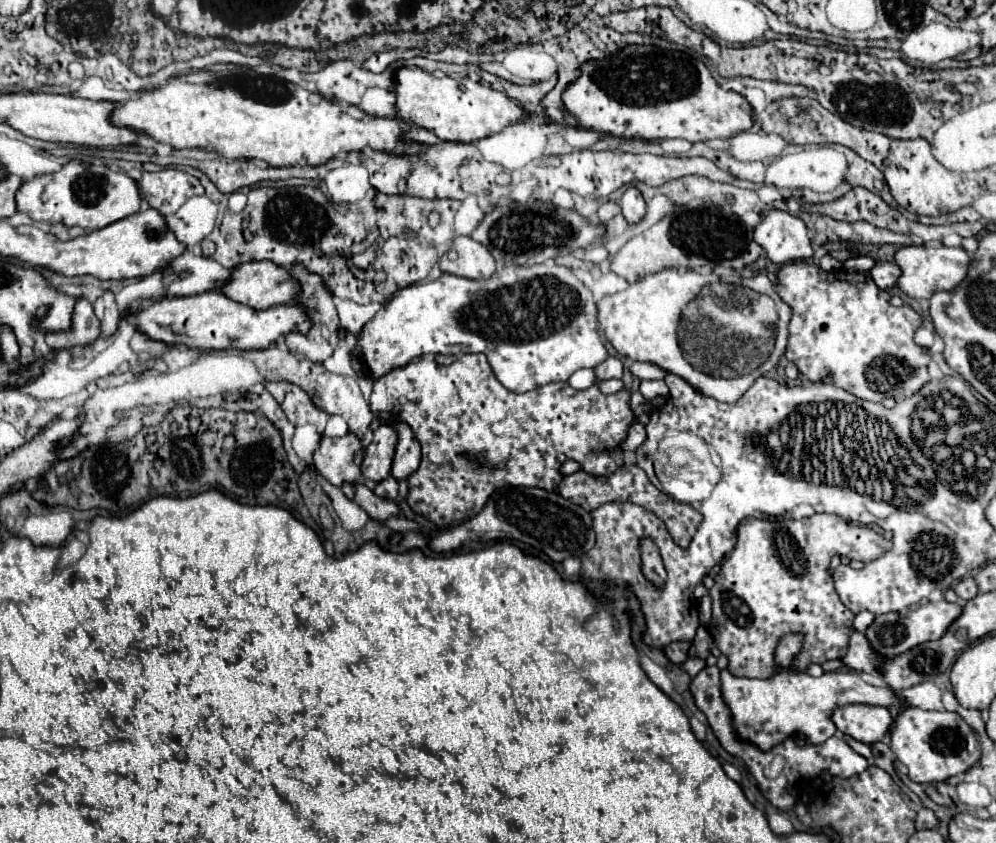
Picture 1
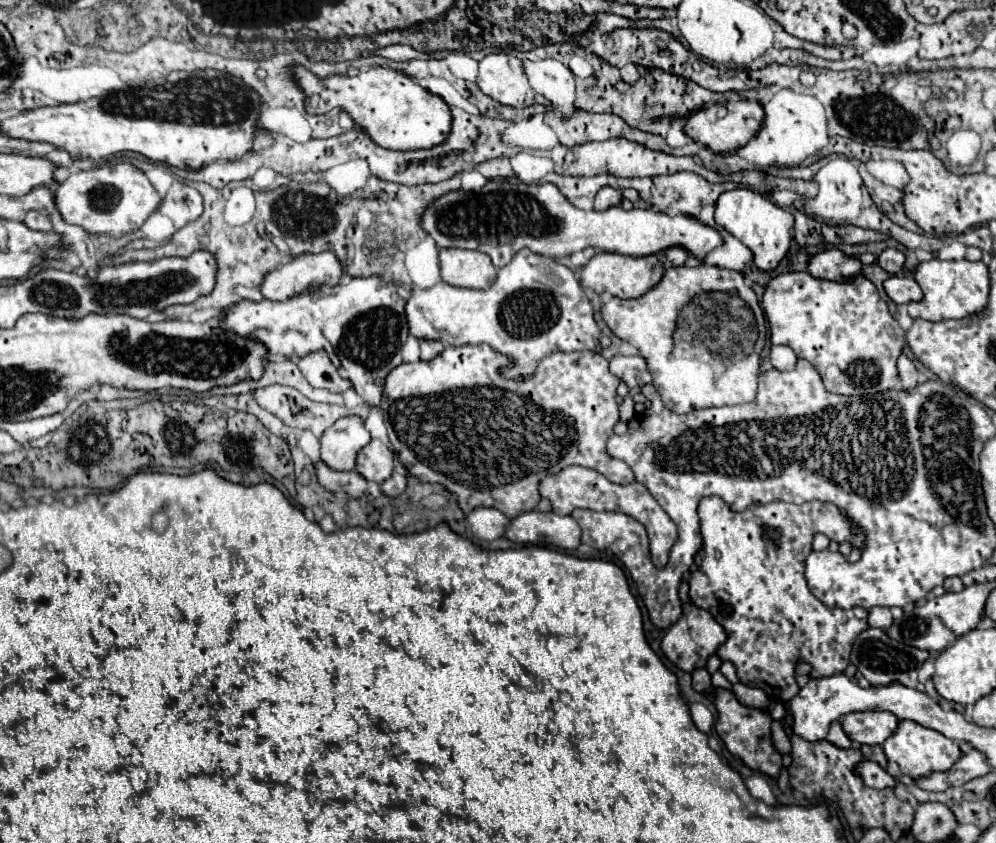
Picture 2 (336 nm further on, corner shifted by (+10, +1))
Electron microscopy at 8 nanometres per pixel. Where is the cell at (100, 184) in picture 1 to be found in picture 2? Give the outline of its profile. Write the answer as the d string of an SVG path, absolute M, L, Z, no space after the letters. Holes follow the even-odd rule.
M128 162L72 172L66 182L58 184L54 196L56 208L68 224L76 224L88 234L108 234L114 238L136 232L162 202L146 174Z

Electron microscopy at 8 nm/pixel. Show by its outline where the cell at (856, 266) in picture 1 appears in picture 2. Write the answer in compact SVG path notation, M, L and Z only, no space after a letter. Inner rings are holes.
M888 248L878 256L878 264L890 274L898 274L904 266L904 260L906 260L906 256L900 250L894 250L894 248Z

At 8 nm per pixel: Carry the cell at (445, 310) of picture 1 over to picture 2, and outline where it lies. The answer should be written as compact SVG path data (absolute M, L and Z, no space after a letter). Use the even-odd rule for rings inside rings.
M528 248L520 250L508 266L498 270L498 278L488 290L456 288L446 282L426 290L414 288L406 304L406 316L410 334L416 338L442 340L452 346L490 344L514 362L514 370L504 370L508 378L532 376L538 362L552 352L594 350L600 338L592 304L574 272Z

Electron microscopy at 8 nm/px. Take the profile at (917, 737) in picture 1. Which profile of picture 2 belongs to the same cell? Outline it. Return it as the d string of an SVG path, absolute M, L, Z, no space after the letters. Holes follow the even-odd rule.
M902 720L896 728L896 732L882 744L884 754L890 762L896 762L900 766L900 772L910 776L910 778L920 778L920 776L930 776L932 772L946 772L960 756L958 742L946 738L944 734L924 728L918 722Z

